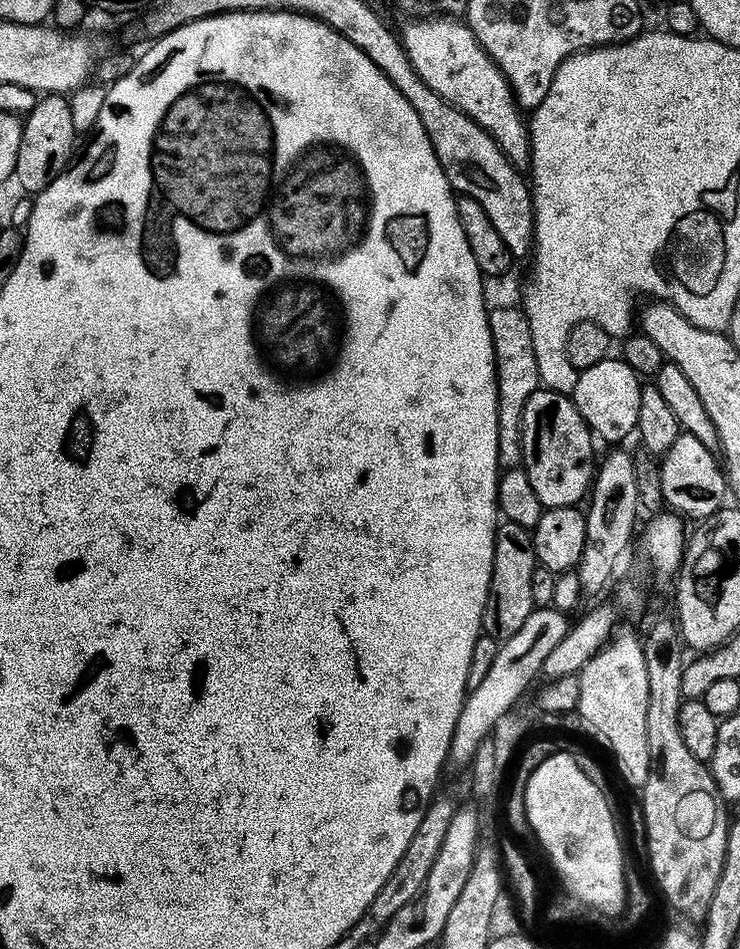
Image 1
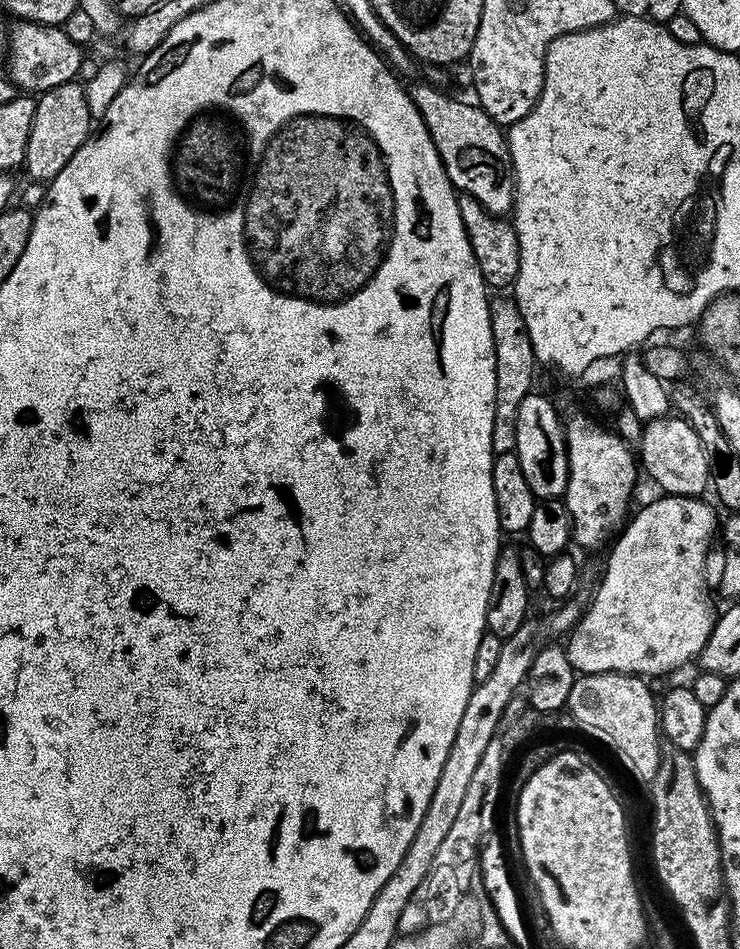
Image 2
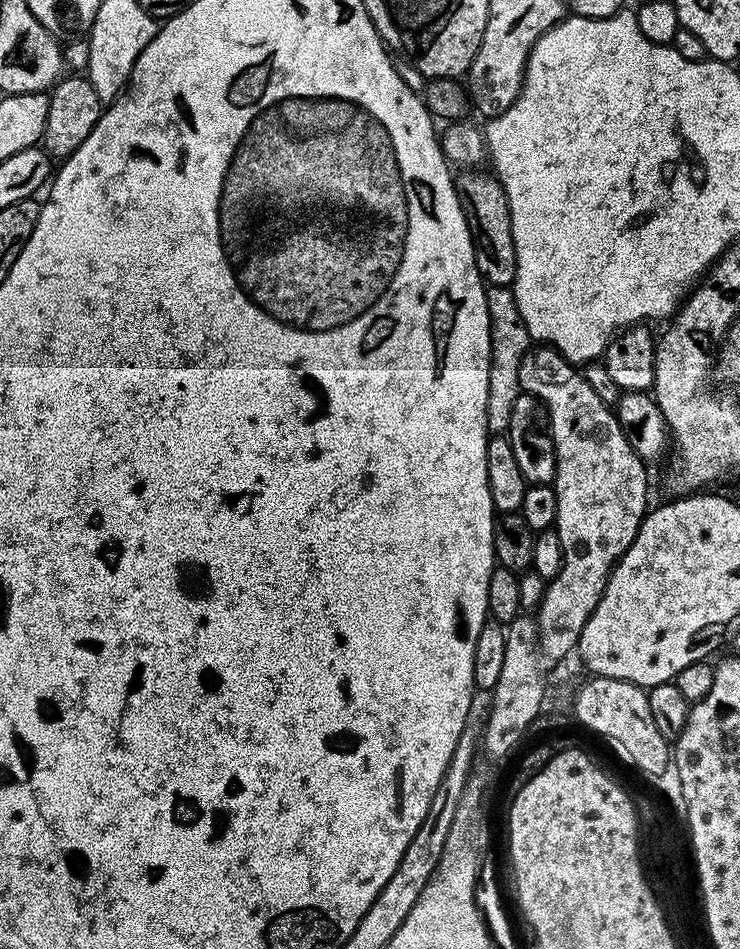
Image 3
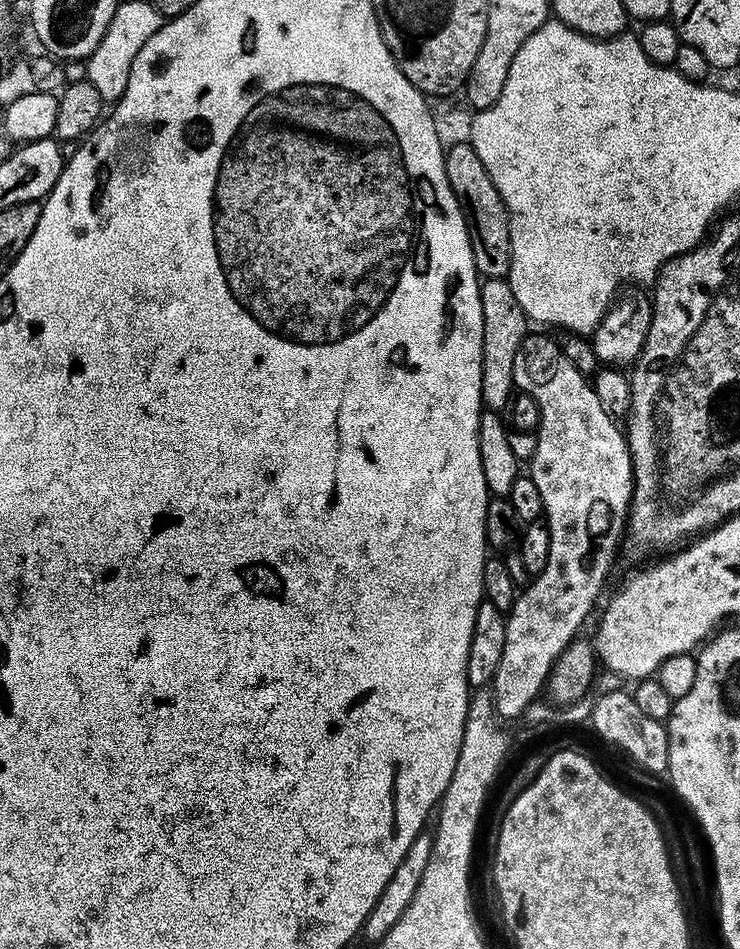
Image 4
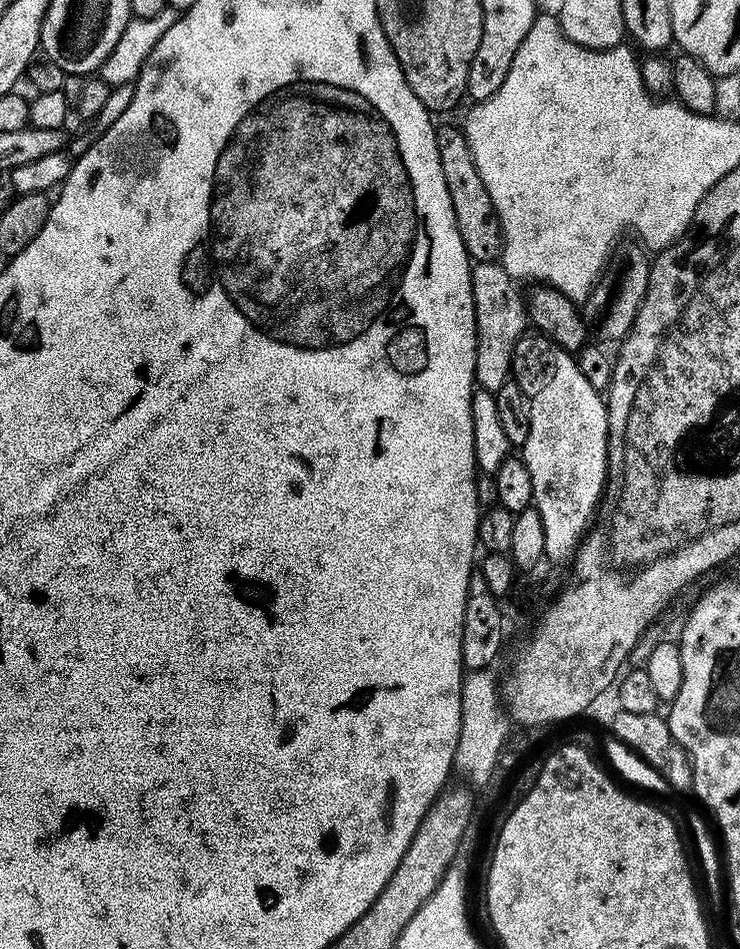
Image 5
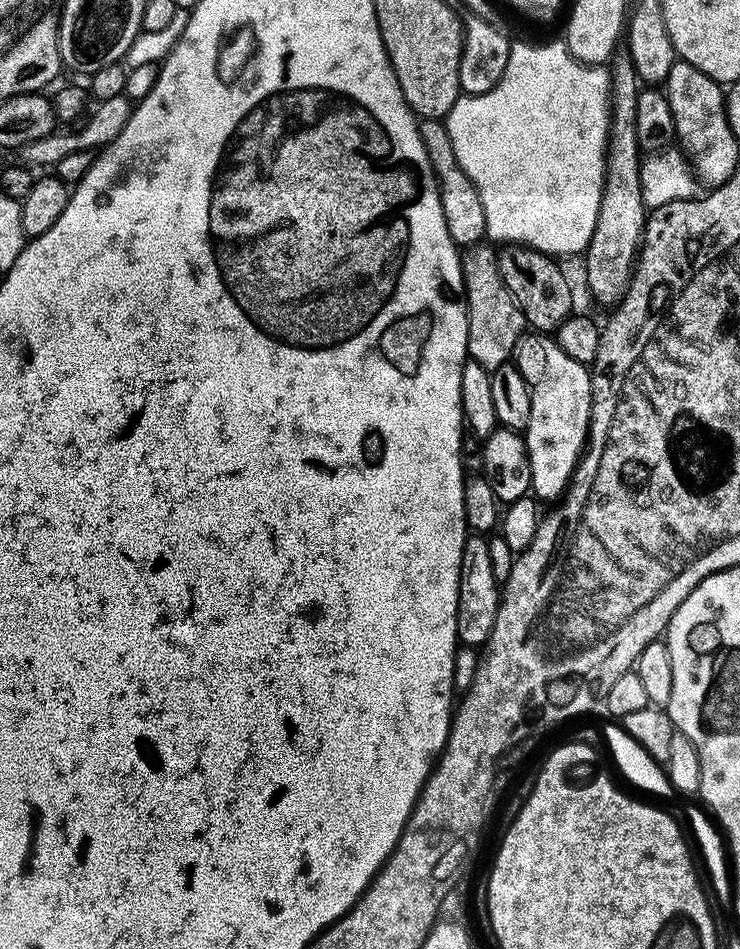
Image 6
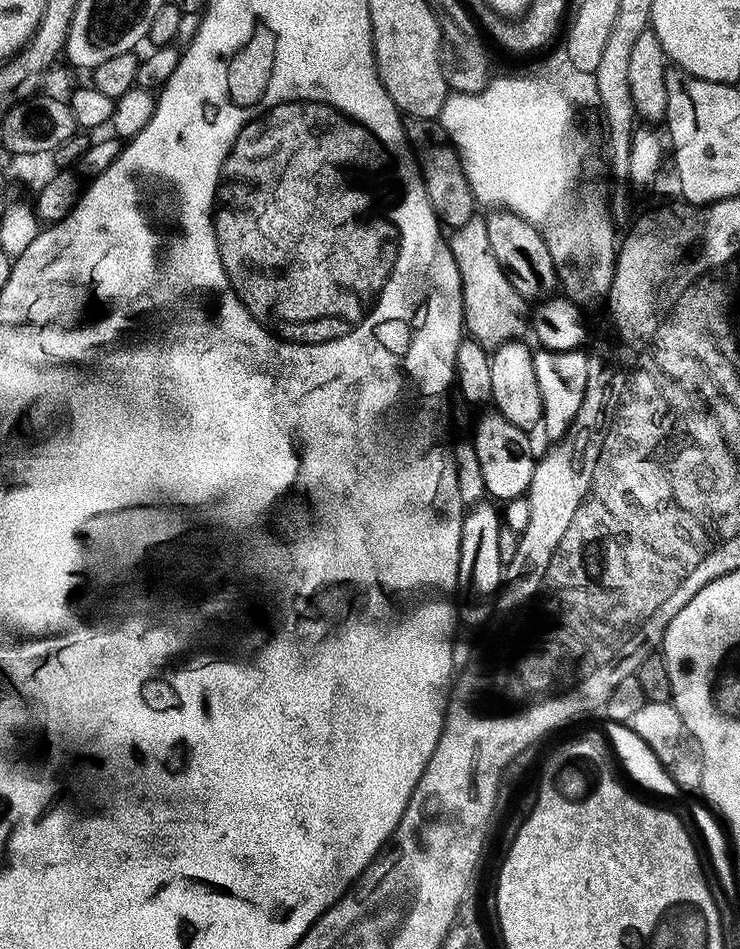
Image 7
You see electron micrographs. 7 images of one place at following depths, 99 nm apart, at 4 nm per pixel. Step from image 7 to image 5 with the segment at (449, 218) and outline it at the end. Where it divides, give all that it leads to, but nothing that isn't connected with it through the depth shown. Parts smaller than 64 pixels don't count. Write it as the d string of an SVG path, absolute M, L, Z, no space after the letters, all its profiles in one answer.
M440 126L436 129L436 143L440 145L442 178L446 178L446 190L450 190L450 202L454 206L454 218L458 234L462 234L465 250L476 262L499 261L500 253L504 250L504 232L500 229L500 219L490 202L490 194L486 194L486 182L482 182L482 174L478 174L474 154L470 154L468 139L459 127Z

